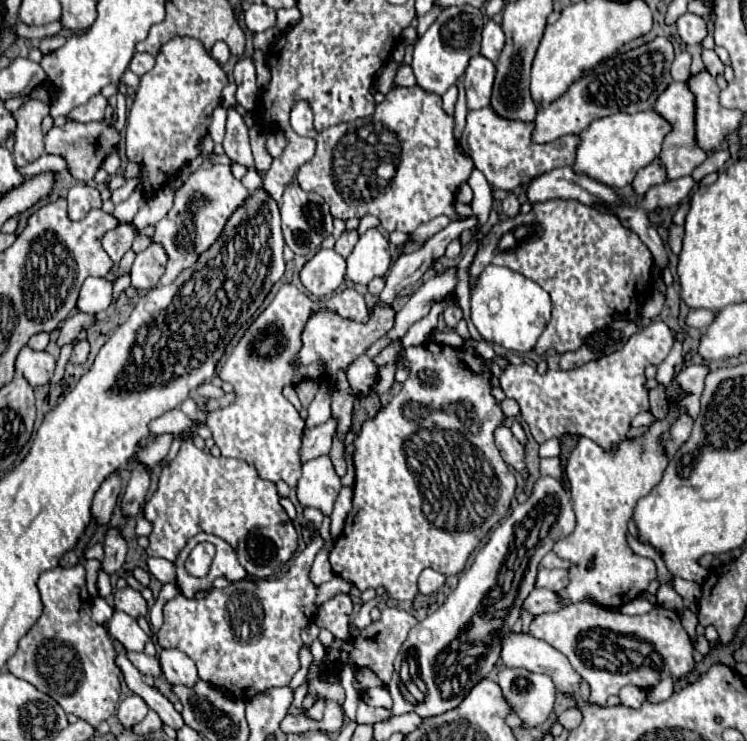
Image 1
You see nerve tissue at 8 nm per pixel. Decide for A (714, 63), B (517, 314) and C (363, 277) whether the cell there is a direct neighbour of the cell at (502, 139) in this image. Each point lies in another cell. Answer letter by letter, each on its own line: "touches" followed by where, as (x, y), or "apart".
A: apart
B: apart
C: apart

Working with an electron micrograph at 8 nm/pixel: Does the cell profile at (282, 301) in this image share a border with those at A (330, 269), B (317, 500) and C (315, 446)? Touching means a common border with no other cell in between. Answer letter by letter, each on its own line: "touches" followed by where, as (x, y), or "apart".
A: touches (323, 297)
B: touches (300, 475)
C: touches (299, 448)

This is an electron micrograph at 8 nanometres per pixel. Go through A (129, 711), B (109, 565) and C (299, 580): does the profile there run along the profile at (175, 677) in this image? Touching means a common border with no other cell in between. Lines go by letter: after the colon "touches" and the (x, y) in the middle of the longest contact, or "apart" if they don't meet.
A: apart
B: apart
C: touches (188, 657)

